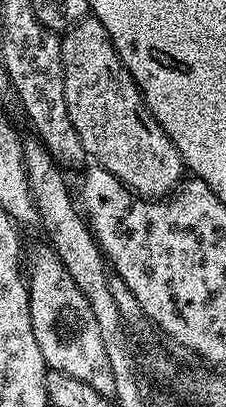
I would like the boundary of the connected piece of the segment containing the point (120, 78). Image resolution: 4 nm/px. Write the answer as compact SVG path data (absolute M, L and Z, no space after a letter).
M86 16L82 21L78 21L73 28L68 29L62 34L60 43L61 63L64 71L64 89L65 103L68 105L69 119L72 121L72 126L77 131L77 136L80 139L81 147L84 148L86 156L90 158L96 165L100 165L105 171L109 171L118 179L125 188L136 193L138 197L146 197L148 199L163 199L175 192L179 187L180 181L185 177L185 166L181 155L177 151L177 147L173 147L173 143L169 139L169 135L165 135L165 131L157 123L157 119L151 112L147 110L147 106L143 103L143 96L137 87L137 83L129 75L129 71L121 63L121 59L117 55L117 51L113 47L113 43L109 39L109 31L105 31L105 27L101 27L101 23L96 17Z

